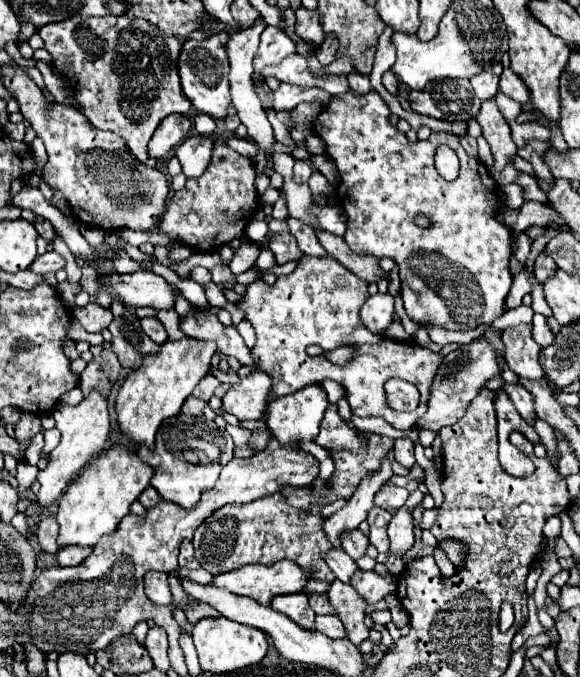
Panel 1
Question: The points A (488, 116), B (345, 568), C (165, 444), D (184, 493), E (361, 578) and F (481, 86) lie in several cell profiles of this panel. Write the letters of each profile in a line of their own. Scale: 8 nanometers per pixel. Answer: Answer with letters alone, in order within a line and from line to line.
A
B
C D
E
F

